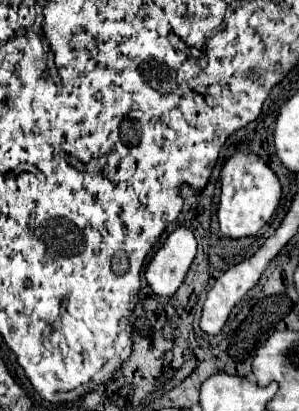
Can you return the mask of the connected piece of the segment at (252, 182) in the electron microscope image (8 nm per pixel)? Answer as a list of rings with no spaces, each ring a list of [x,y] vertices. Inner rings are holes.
[[[236,151],[224,163],[220,179],[222,179],[222,191],[220,191],[220,201],[216,209],[216,219],[222,235],[232,239],[256,235],[260,227],[270,221],[282,195],[276,173],[266,165],[266,161],[260,155]]]

